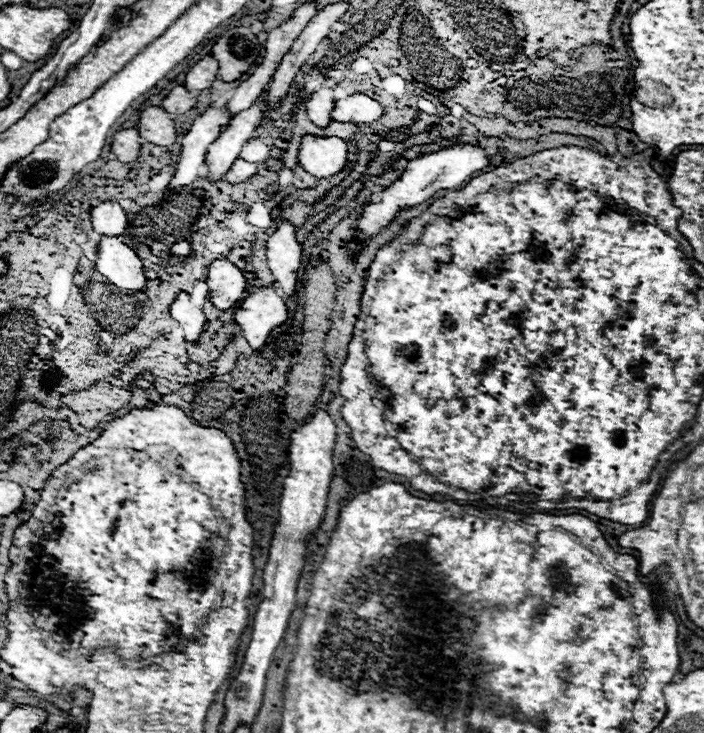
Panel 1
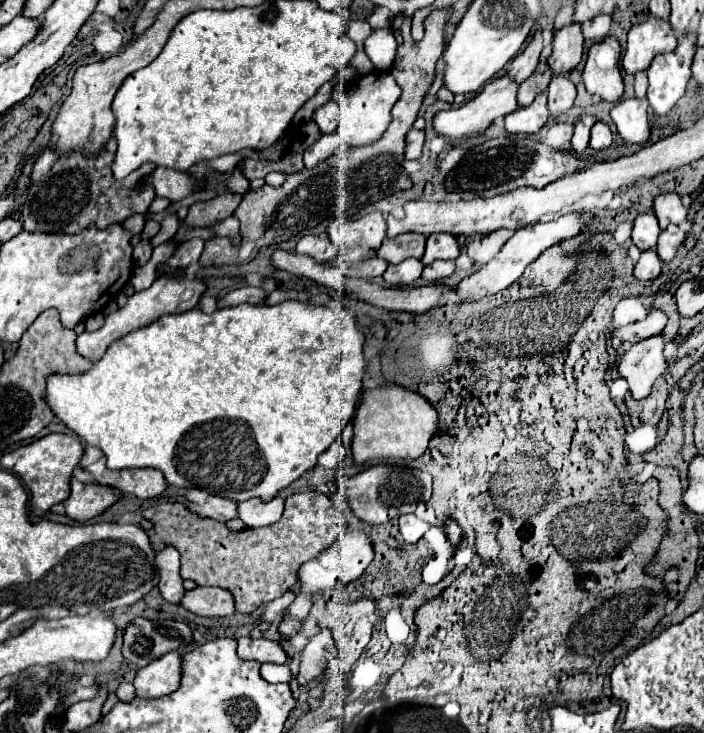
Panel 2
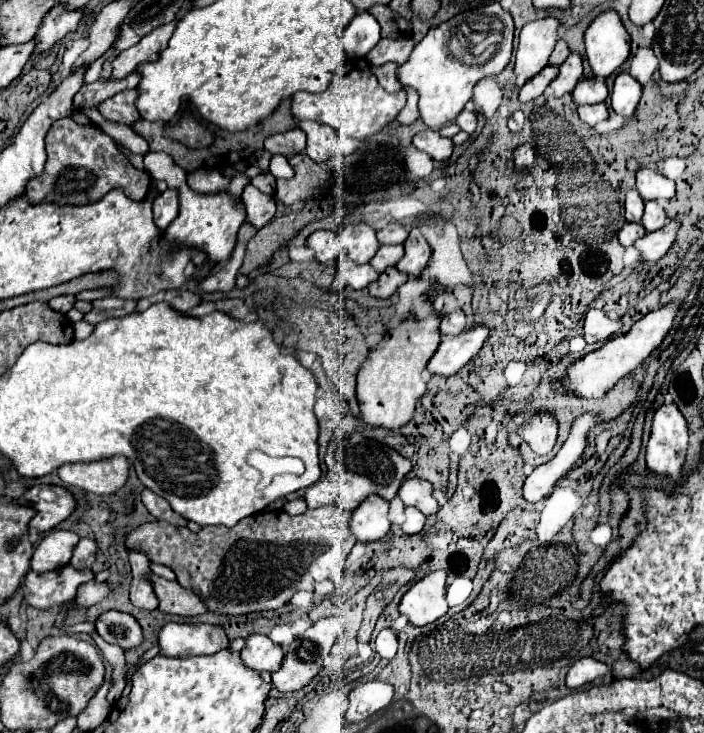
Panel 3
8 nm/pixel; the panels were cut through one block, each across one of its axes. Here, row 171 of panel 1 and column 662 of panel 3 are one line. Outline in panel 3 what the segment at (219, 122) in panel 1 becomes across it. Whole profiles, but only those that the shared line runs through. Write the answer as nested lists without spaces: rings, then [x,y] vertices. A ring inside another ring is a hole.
[[[640,168],[636,174],[636,190],[644,200],[672,200],[676,196],[674,182],[654,168]]]

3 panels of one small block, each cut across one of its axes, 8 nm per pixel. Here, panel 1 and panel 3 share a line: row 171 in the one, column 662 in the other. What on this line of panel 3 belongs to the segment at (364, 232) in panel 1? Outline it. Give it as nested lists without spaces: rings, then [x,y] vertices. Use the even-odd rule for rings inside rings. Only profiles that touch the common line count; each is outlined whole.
[[[664,404],[656,410],[652,422],[652,436],[646,446],[648,468],[678,484],[682,480],[682,466],[688,450],[688,426],[676,404]]]

